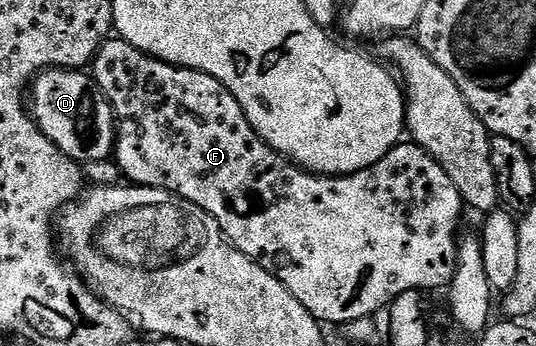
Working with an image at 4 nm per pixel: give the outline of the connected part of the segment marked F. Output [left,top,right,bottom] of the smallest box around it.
[90,39,466,327]

